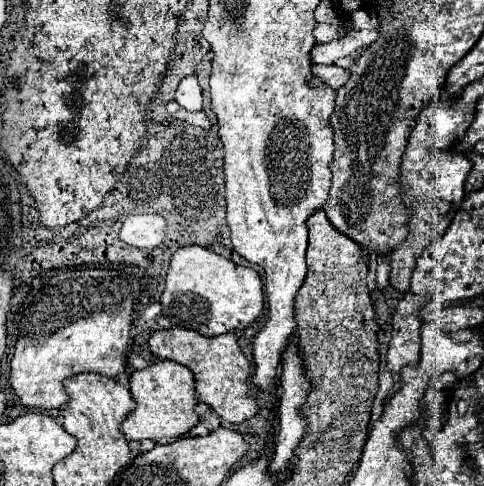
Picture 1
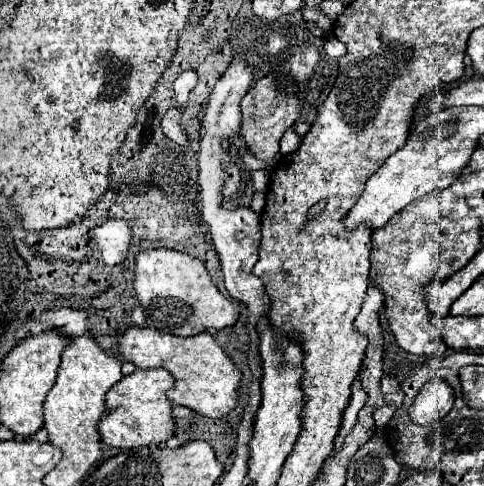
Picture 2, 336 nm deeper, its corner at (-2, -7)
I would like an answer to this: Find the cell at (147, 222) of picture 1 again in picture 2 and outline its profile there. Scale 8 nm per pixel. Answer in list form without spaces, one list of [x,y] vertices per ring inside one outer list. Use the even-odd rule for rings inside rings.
[[[107,220],[95,230],[105,264],[123,264],[131,248],[131,226],[127,220]]]

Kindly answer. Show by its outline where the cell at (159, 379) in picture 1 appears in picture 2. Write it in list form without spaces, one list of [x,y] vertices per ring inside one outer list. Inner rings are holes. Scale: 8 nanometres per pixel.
[[[163,368],[151,370],[135,370],[129,376],[123,376],[109,392],[107,392],[107,408],[109,412],[99,422],[101,440],[107,446],[115,448],[139,448],[149,444],[165,444],[175,434],[173,422],[173,406],[167,398],[167,390],[173,386],[173,376]]]

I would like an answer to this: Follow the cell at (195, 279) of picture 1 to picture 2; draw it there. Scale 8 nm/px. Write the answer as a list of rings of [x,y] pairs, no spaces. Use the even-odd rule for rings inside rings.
[[[145,250],[135,258],[135,292],[145,310],[147,326],[173,336],[195,336],[233,326],[239,318],[239,304],[225,298],[213,284],[205,264],[177,250]]]

